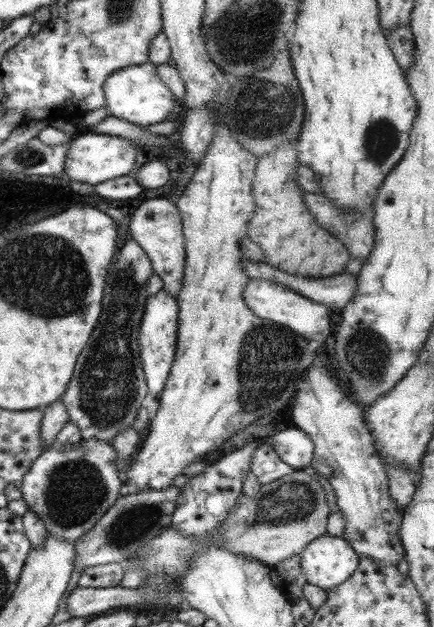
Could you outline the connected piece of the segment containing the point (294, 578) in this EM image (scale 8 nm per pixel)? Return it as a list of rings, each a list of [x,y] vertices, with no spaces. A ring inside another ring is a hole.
[[[295,555],[270,567],[273,583],[289,599],[292,597],[301,598],[302,596],[300,590],[305,581],[299,562],[298,555]]]

